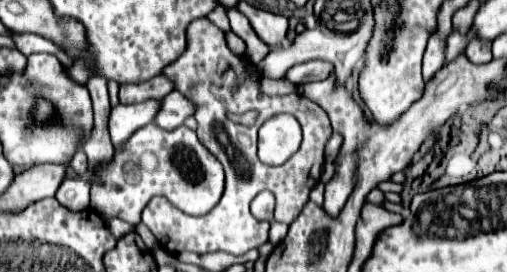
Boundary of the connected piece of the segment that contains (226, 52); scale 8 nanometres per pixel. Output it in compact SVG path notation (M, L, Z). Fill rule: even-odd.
M206 17L194 19L188 25L188 47L184 55L180 55L178 61L164 69L164 75L168 75L176 83L176 89L196 103L198 111L194 117L198 121L198 139L222 163L226 171L224 195L208 215L186 215L184 211L174 207L166 197L154 197L146 205L146 209L142 211L142 223L156 235L160 245L170 253L194 251L202 255L212 251L226 251L232 255L244 255L246 251L256 249L268 241L270 223L258 221L250 213L250 203L260 191L268 189L276 195L274 221L290 225L308 203L310 189L320 181L324 165L324 147L332 135L326 111L300 93L290 93L284 97L260 95L260 75L250 71L250 75L244 77L246 71L250 71L248 59L234 55L226 45L224 33ZM250 109L260 113L252 127L242 127L228 119L230 113L246 113ZM280 113L290 113L298 119L298 123L302 125L304 139L300 149L284 165L270 167L264 165L256 155L256 133L266 119Z

